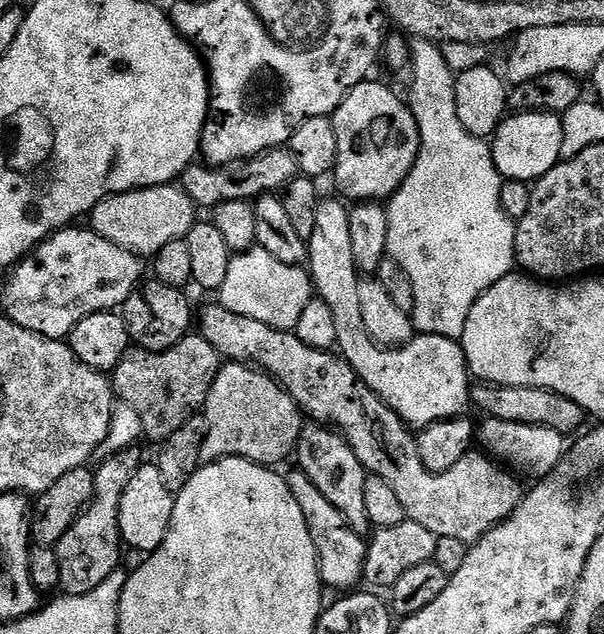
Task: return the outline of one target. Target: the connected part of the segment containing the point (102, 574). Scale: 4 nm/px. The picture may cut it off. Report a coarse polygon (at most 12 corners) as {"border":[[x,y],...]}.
{"border":[[140,446],[96,468],[88,507],[55,548],[67,595],[121,564],[119,505]]}

